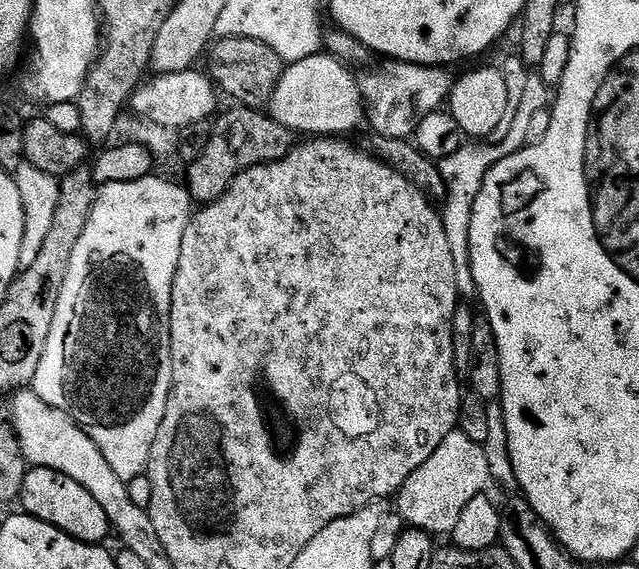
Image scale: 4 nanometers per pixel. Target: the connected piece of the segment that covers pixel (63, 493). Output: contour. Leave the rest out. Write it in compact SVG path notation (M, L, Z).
M27 468L20 505L31 517L64 531L64 535L83 541L86 545L105 542L105 537L109 538L112 533L108 515L104 515L104 507L100 507L90 492L84 491L84 487L76 483L76 479L68 479L68 475L60 475L60 471Z

